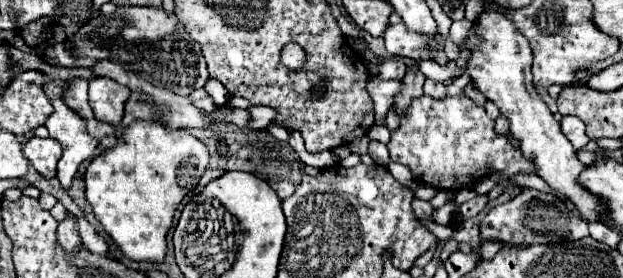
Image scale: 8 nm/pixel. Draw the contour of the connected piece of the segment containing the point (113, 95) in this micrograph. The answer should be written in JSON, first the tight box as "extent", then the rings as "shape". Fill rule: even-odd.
{"extent":[88,78,130,126],"shape":[[[96,78],[88,86],[88,104],[94,118],[112,126],[118,126],[124,116],[124,104],[130,90],[110,78]]]}

